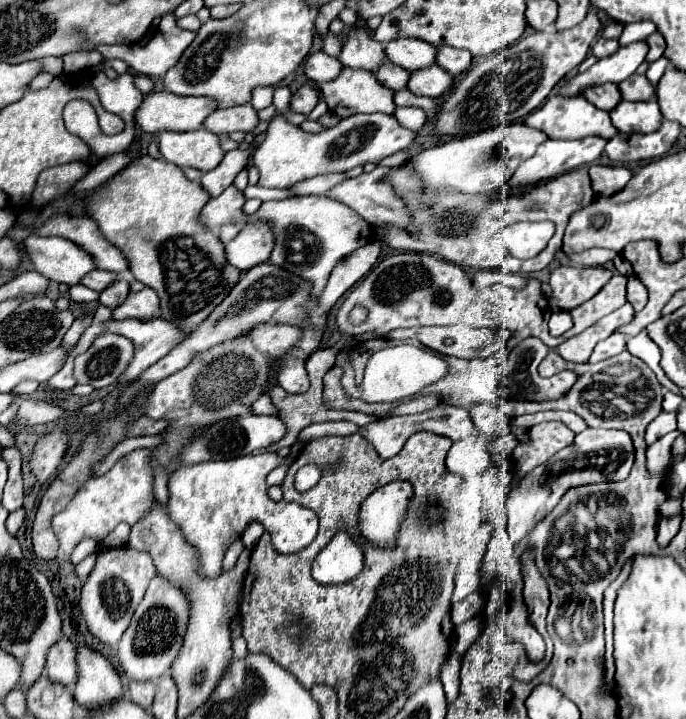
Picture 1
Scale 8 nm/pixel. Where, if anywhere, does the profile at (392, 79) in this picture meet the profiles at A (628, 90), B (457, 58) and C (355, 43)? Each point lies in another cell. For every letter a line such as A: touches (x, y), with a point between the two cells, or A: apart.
A: apart
B: apart
C: touches (380, 66)

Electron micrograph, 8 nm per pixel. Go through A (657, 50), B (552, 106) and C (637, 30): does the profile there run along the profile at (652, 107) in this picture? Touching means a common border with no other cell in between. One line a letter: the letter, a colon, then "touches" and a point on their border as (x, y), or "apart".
A: apart
B: touches (612, 122)
C: apart

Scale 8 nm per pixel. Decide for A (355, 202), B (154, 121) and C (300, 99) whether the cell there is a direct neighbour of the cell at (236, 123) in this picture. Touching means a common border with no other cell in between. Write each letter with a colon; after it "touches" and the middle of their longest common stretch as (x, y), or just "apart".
A: apart
B: touches (208, 116)
C: apart

